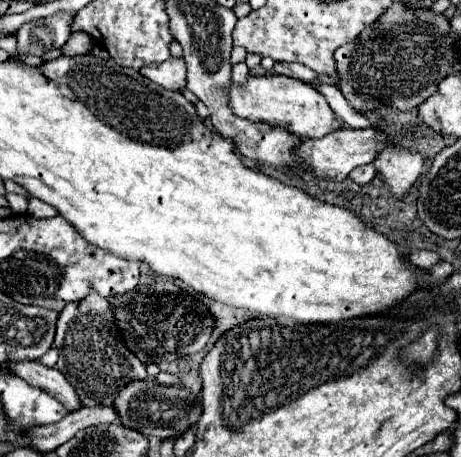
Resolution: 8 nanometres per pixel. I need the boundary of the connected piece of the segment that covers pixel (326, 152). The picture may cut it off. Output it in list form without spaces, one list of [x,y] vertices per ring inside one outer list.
[[[374,127],[338,129],[320,139],[304,139],[298,151],[300,151],[300,157],[304,159],[304,163],[312,165],[316,177],[324,177],[330,181],[344,181],[354,167],[372,163],[378,157],[378,153],[386,147],[388,139],[394,139],[394,137],[390,137],[386,131],[380,131]]]

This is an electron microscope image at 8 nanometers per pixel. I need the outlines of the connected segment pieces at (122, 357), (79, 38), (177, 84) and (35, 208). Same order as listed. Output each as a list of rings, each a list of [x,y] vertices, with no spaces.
[[[92,293],[78,303],[66,305],[56,325],[54,347],[60,351],[56,369],[64,373],[86,407],[108,407],[114,401],[112,395],[116,395],[128,381],[148,377],[146,365],[140,363],[122,343],[114,315],[108,309],[110,301],[112,297],[102,299],[98,293]]]
[[[84,31],[72,33],[66,45],[62,47],[62,53],[64,55],[86,55],[92,49],[92,45],[94,45],[92,37],[88,37]]]
[[[172,57],[168,61],[164,61],[162,65],[144,65],[144,69],[140,69],[140,73],[164,89],[172,89],[172,91],[186,89],[184,59]]]
[[[30,199],[28,213],[32,213],[34,217],[54,217],[58,211],[52,205],[48,205],[48,203],[40,201],[40,199]]]

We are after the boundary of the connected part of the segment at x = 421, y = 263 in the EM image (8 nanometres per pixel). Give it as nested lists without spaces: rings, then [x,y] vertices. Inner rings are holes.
[[[412,251],[412,255],[410,255],[408,261],[410,261],[410,265],[414,265],[414,267],[424,267],[424,269],[428,269],[428,267],[440,263],[440,257],[438,257],[438,253],[434,253],[434,251]]]

